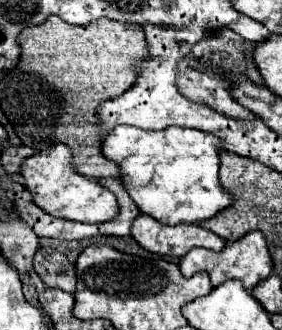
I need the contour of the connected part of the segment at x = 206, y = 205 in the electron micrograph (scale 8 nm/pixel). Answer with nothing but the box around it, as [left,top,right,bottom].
[102,126,232,226]

